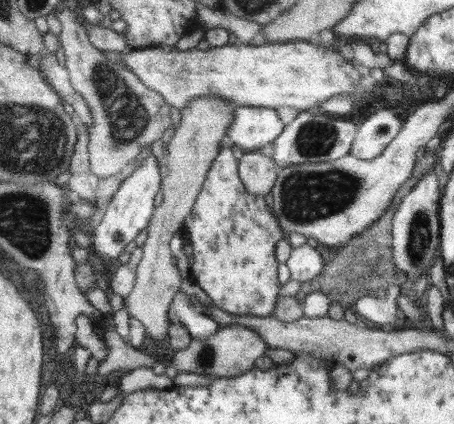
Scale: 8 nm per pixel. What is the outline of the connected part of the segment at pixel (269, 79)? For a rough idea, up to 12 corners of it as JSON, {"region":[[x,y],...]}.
{"region":[[312,41],[130,48],[148,88],[305,110],[360,79]]}

